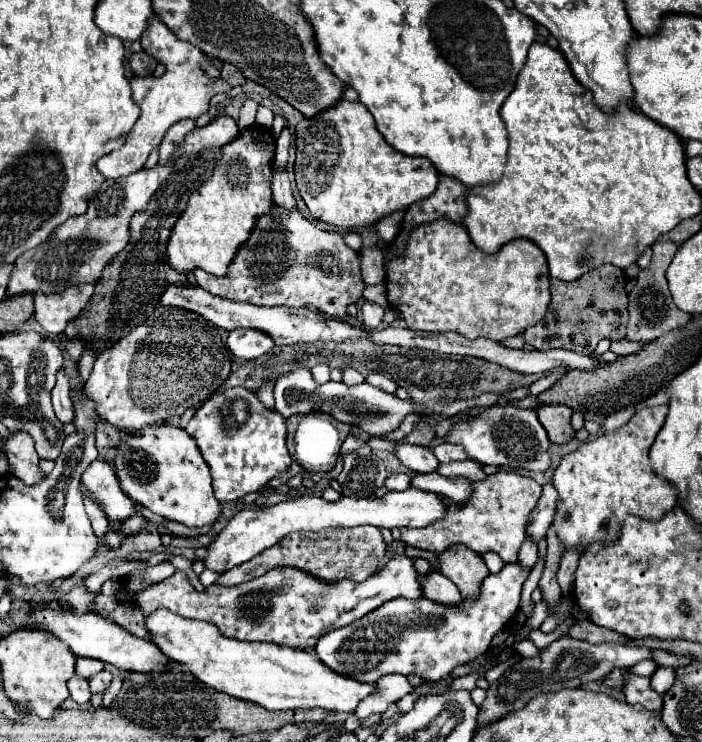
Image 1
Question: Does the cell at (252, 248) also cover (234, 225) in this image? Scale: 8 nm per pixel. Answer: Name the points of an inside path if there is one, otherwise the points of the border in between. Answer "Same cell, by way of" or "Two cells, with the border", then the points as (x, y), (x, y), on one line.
Two cells, with the border (230, 265), (230, 262), (235, 258), (236, 250), (248, 239), (252, 228), (255, 226), (255, 221), (262, 216)

